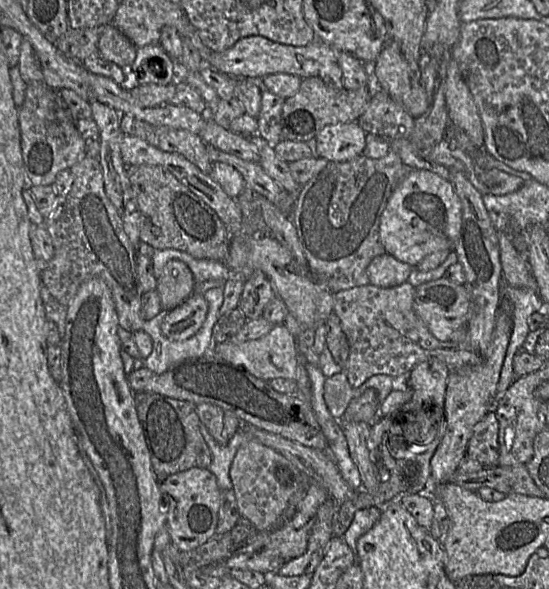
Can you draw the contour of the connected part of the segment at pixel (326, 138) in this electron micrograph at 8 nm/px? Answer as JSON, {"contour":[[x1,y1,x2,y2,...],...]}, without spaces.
{"contour":[[355,122,325,126,316,136,318,157,328,161,348,161,363,153,367,132]]}

